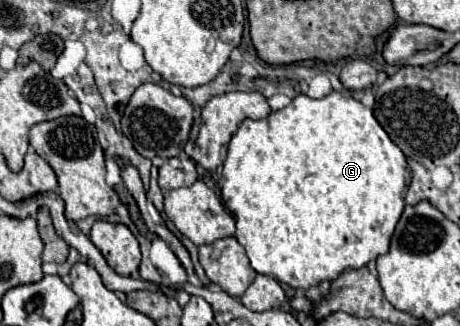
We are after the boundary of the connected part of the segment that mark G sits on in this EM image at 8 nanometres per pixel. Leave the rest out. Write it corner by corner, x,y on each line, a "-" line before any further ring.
333,91
323,99
311,99
307,95
297,95
285,109
269,113
265,119
259,119
259,121
245,119
239,125
237,135
231,137
231,143
227,149
227,159
223,163
223,171
217,185
219,185
221,199
223,199
225,207
229,209
229,213
237,221
237,241
245,247
247,257
251,261
251,267
257,273
275,277
277,281
281,281
293,289
309,289
321,281
337,279
345,269
361,269
369,261
373,261
379,255
389,251
391,235
393,235
395,225
397,225
397,221
403,213
403,207
405,207
405,193
403,191
407,189
409,180
411,180
411,174
403,151
389,139
385,129
375,119
373,111
369,107
365,107
361,101
347,97
339,91

